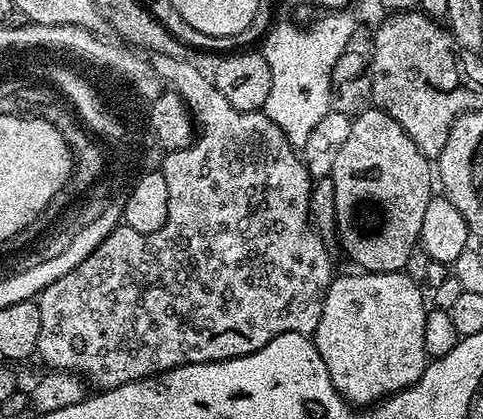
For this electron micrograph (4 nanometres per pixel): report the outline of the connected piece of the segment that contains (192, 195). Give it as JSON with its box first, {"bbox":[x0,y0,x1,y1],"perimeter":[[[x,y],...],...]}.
{"bbox":[37,55,333,390],"perimeter":[[[156,55],[153,70],[160,78],[175,90],[187,105],[198,135],[191,143],[168,154],[161,167],[165,186],[169,186],[169,214],[165,218],[165,226],[153,234],[141,234],[137,230],[120,226],[112,233],[76,269],[58,278],[52,285],[45,286],[37,296],[41,310],[41,334],[38,351],[43,352],[45,359],[55,370],[73,372],[83,377],[88,385],[99,390],[116,388],[134,380],[144,380],[147,376],[155,376],[159,372],[168,372],[171,368],[179,368],[182,364],[212,364],[218,360],[241,358],[245,354],[253,354],[261,350],[273,338],[286,332],[313,334],[317,330],[317,322],[321,322],[321,306],[327,297],[327,291],[333,279],[331,272],[331,256],[327,253],[328,245],[322,236],[315,231],[311,222],[311,190],[313,176],[307,173],[298,151],[292,148],[287,136],[267,117],[266,112],[242,112],[233,106],[221,90],[210,79],[207,80],[202,71],[187,62],[174,61],[173,58]]]}

